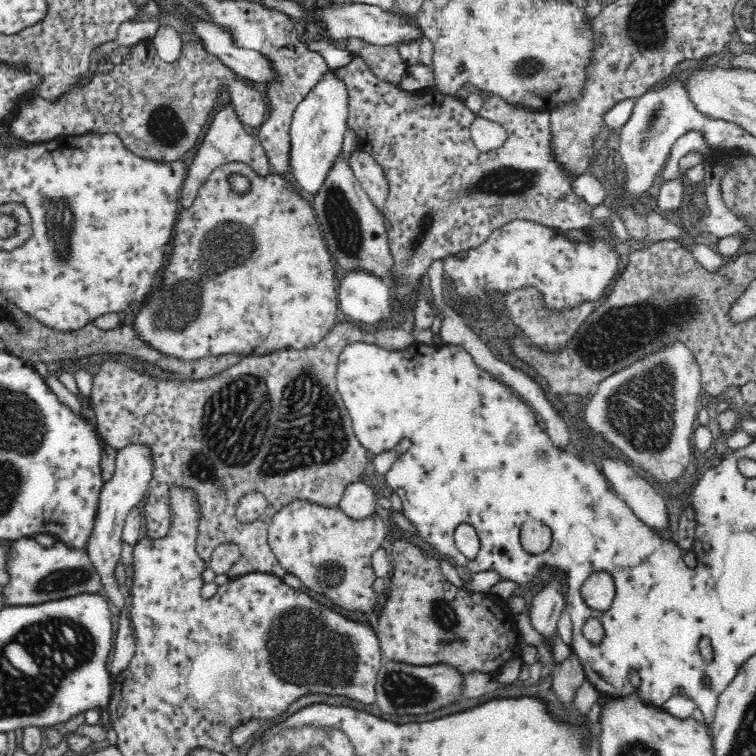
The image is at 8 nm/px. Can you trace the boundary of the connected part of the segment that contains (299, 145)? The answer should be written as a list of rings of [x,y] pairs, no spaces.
[[[326,73],[324,82],[320,82],[310,94],[296,107],[291,120],[288,132],[289,152],[286,157],[285,175],[293,182],[298,182],[298,186],[302,186],[306,193],[310,195],[316,194],[320,184],[322,184],[330,166],[334,163],[335,157],[340,151],[342,138],[347,131],[347,116],[348,116],[348,95],[345,88],[342,87],[337,80],[333,80],[333,76]]]

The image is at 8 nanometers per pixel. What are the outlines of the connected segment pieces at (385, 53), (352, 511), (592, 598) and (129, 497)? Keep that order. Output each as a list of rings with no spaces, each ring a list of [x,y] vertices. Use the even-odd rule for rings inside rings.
[[[348,39],[340,44],[354,57],[366,62],[377,78],[400,88],[408,63],[394,45],[372,45],[358,39]]]
[[[363,482],[351,484],[347,488],[339,508],[348,518],[361,523],[375,519],[376,515],[382,515],[372,488]]]
[[[595,572],[584,582],[581,591],[590,608],[605,611],[610,608],[614,598],[614,581],[606,572]]]
[[[133,441],[124,448],[116,451],[115,473],[112,480],[103,486],[103,503],[100,504],[99,518],[96,519],[96,528],[92,533],[91,542],[86,553],[96,569],[100,588],[108,596],[110,602],[122,608],[122,604],[128,601],[120,592],[120,584],[116,579],[116,568],[121,561],[122,533],[128,512],[137,505],[142,506],[148,492],[150,492],[153,472],[155,470],[154,448],[147,441]]]

